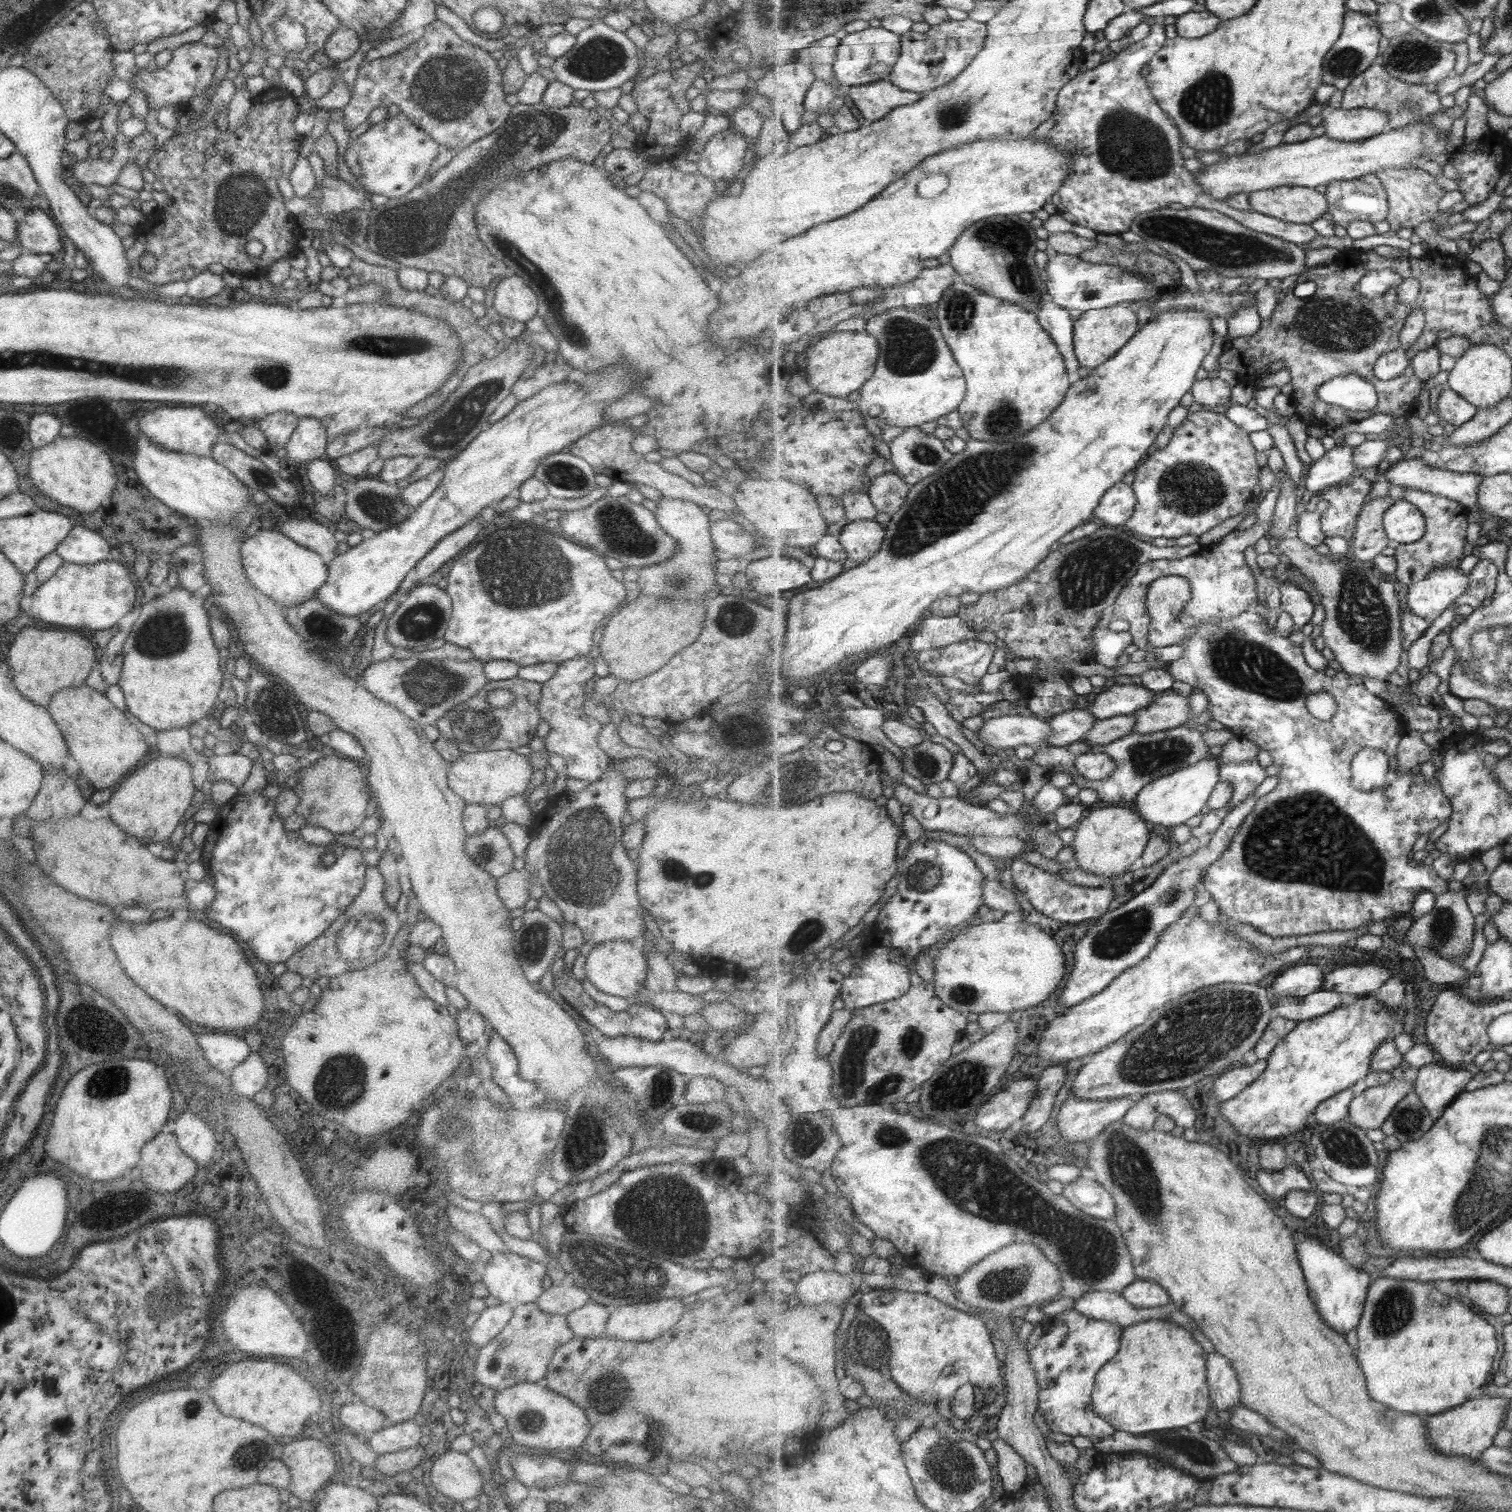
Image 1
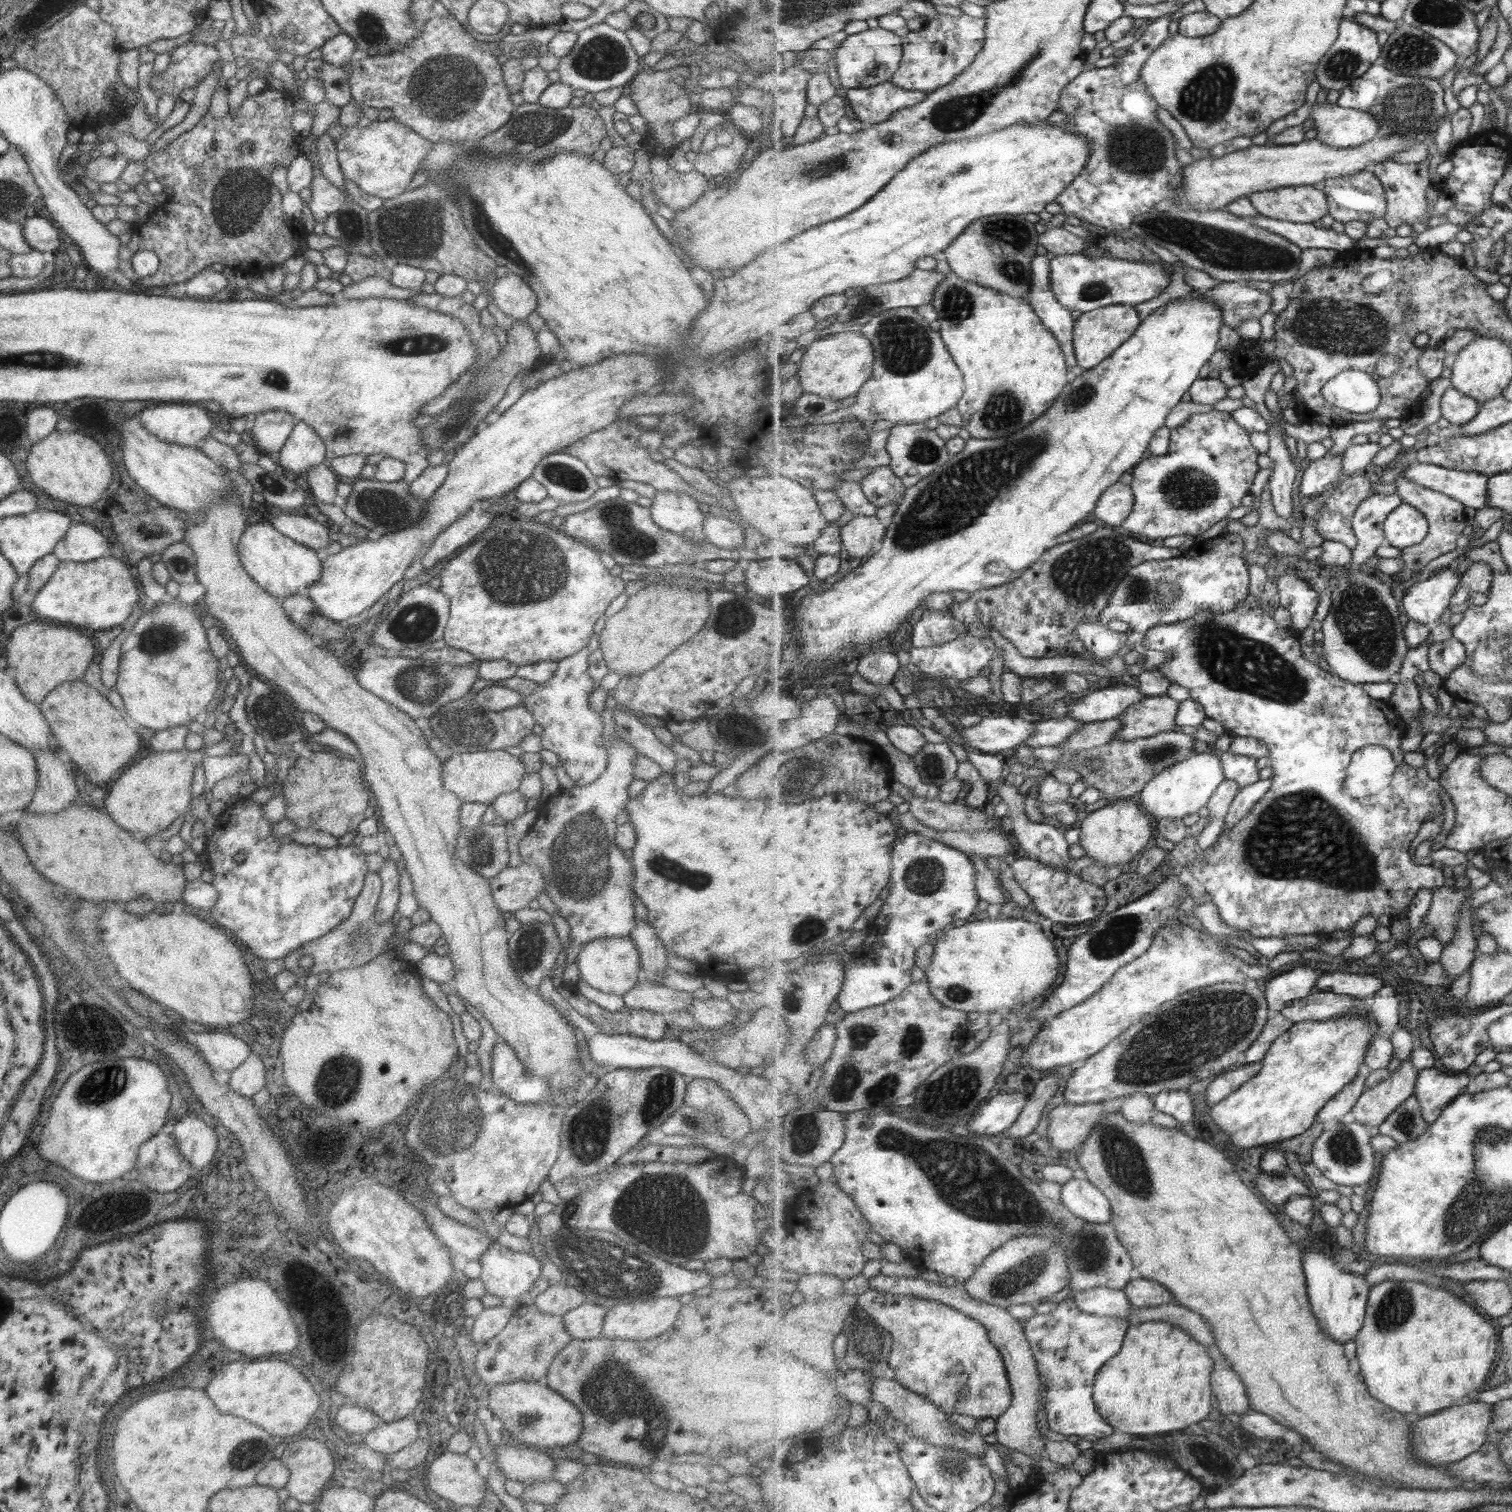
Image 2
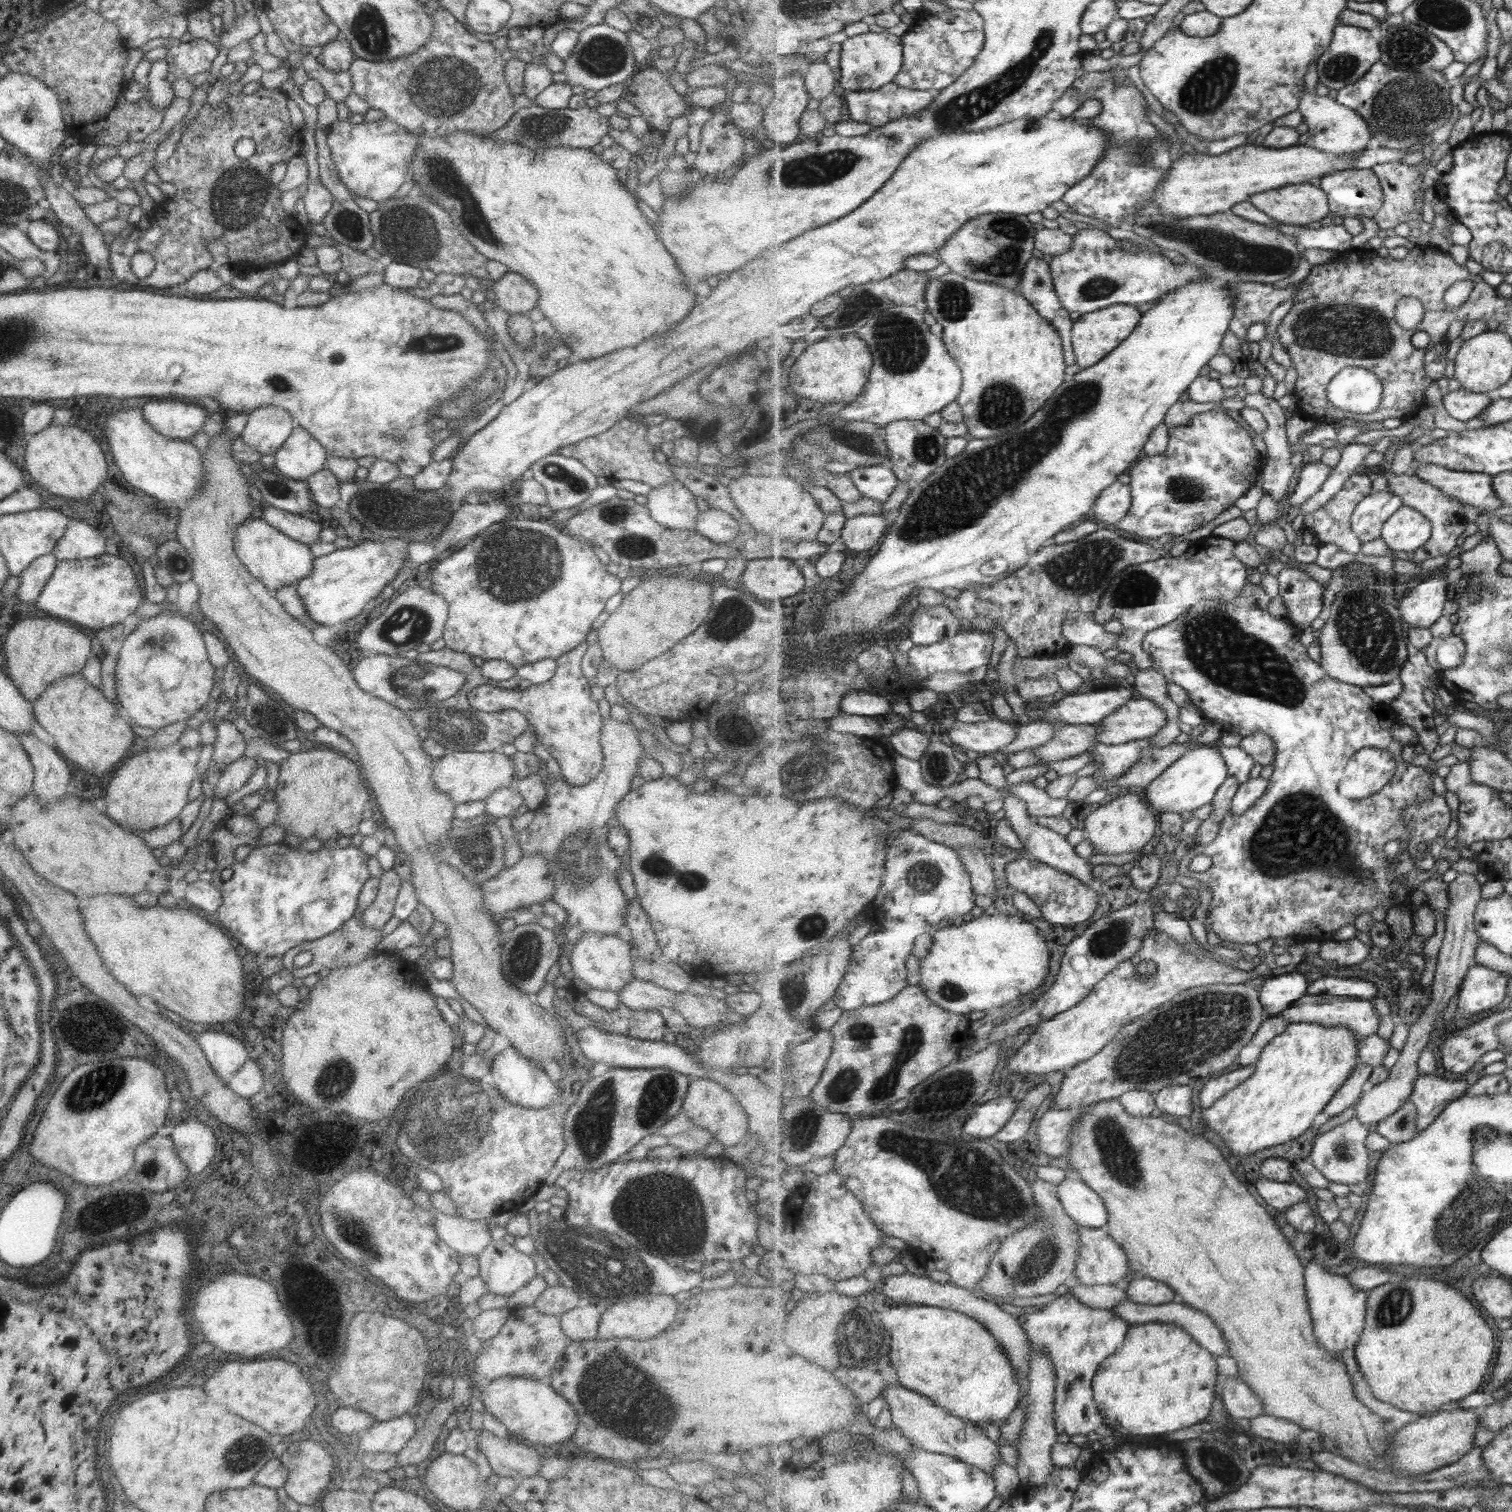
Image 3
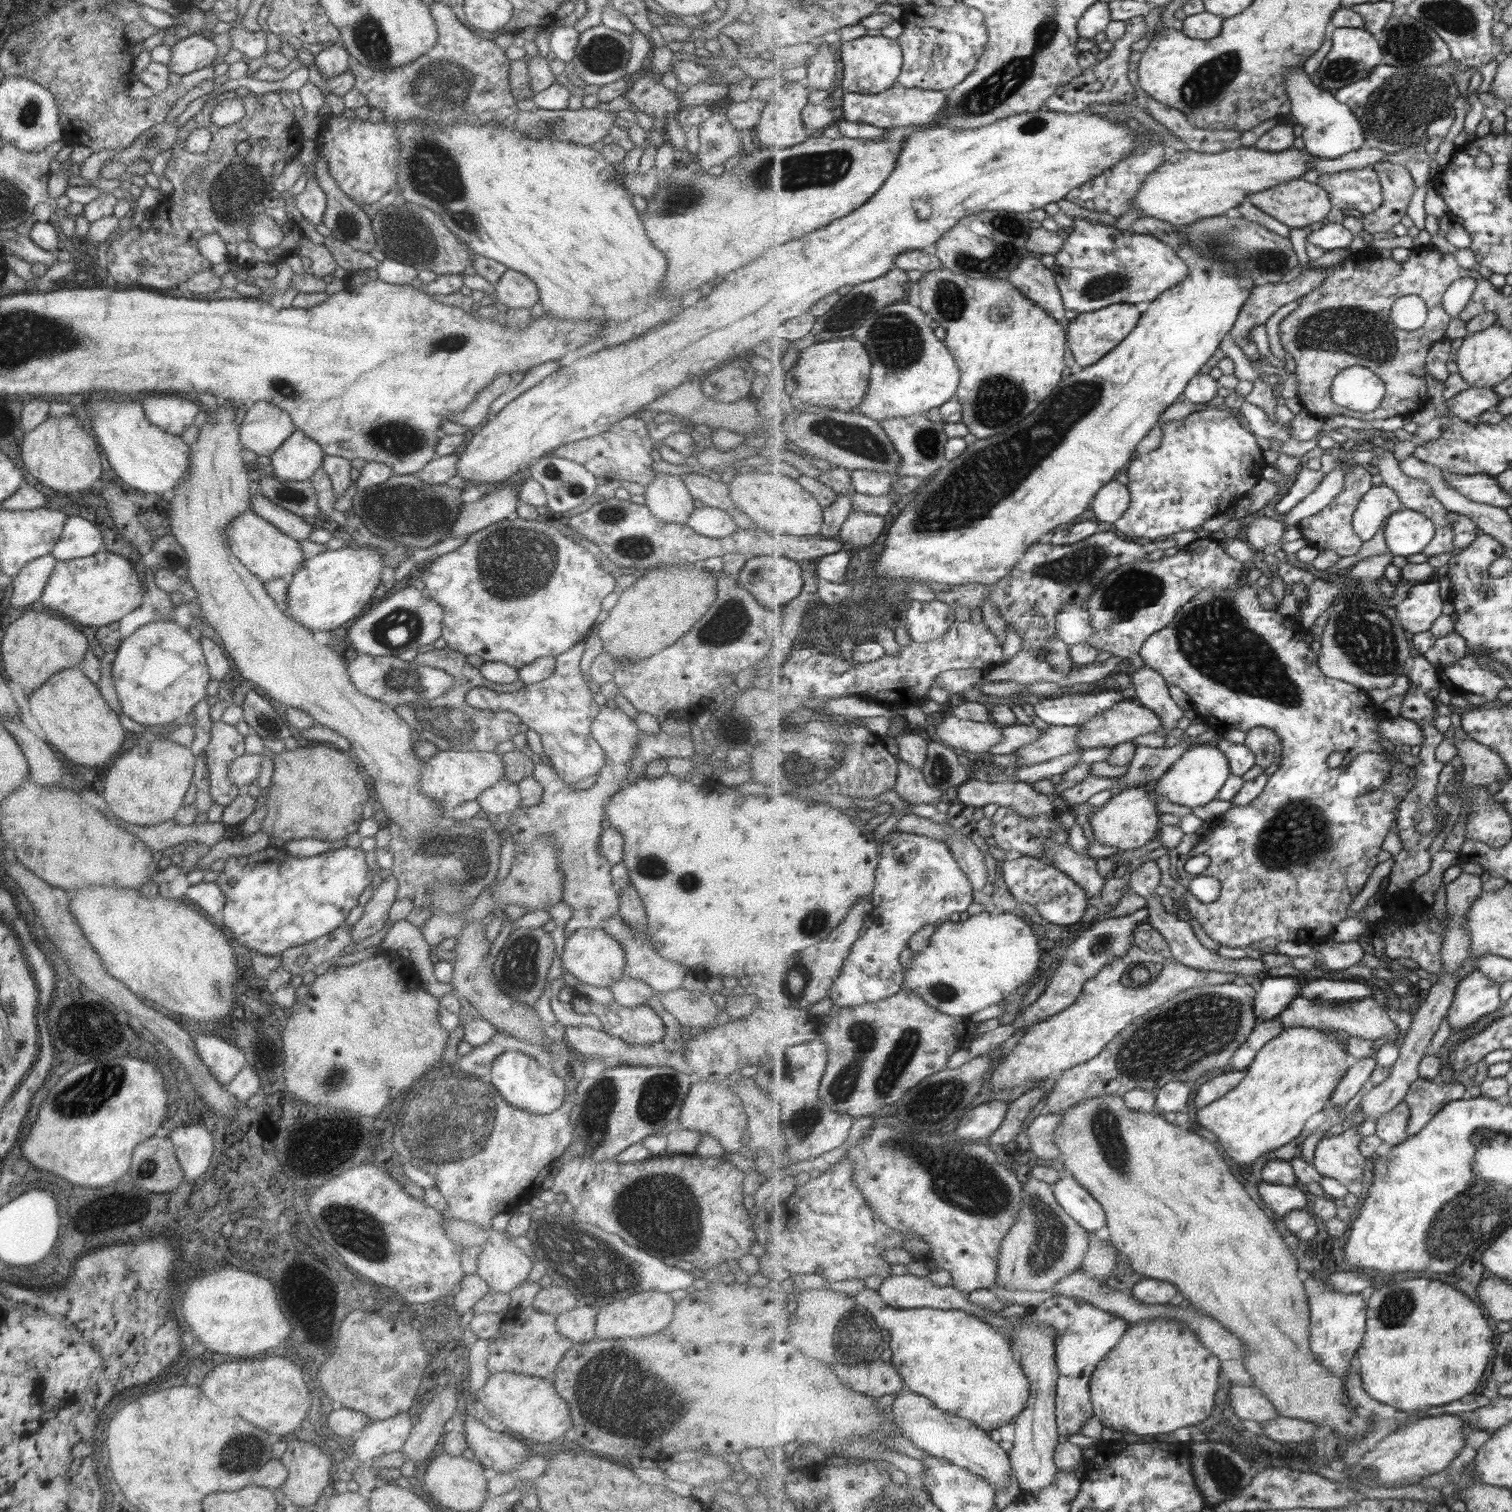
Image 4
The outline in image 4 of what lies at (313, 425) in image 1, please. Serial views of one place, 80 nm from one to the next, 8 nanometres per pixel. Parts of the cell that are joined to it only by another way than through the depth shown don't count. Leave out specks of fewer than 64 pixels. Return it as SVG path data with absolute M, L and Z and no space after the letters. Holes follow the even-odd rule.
M294 430L270 456L271 475L285 482L308 480L321 466L324 455L313 440Z

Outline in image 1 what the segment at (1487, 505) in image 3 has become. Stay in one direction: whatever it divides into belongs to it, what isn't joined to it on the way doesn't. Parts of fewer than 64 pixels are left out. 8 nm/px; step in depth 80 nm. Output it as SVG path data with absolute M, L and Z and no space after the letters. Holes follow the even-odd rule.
M1407 458L1397 461L1384 476L1389 484L1400 487L1403 490L1419 490L1437 494L1459 502L1468 508L1477 508L1479 486L1483 482L1483 476L1476 473L1459 473L1445 471L1444 469L1434 468L1432 465L1426 464L1422 458Z

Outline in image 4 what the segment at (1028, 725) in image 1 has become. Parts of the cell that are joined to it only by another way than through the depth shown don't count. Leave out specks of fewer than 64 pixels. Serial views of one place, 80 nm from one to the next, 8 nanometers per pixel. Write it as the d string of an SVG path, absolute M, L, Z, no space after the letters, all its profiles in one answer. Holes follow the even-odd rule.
M950 713L943 721L927 731L934 740L945 743L951 748L960 748L967 752L990 752L1004 739L1004 727L994 720L975 722L961 720Z

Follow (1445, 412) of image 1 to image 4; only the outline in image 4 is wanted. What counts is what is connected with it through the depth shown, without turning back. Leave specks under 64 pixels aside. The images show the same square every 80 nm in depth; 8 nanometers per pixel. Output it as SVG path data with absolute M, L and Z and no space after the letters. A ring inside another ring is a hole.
M1470 387L1451 397L1446 405L1453 415L1463 421L1473 421L1480 414L1493 409L1501 404L1503 398L1492 388Z

